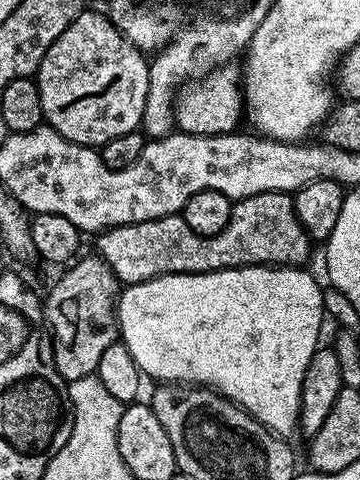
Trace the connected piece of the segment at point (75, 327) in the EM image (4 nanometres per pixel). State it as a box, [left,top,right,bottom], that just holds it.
[44,255,120,383]

